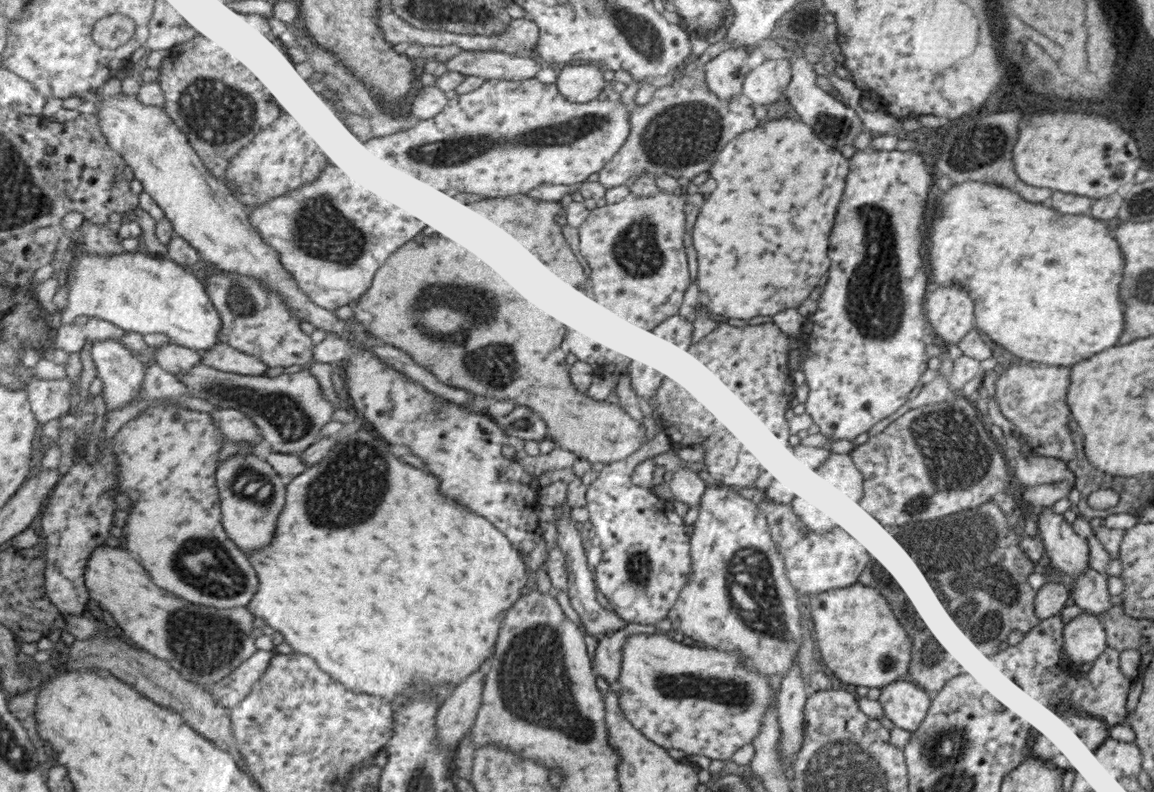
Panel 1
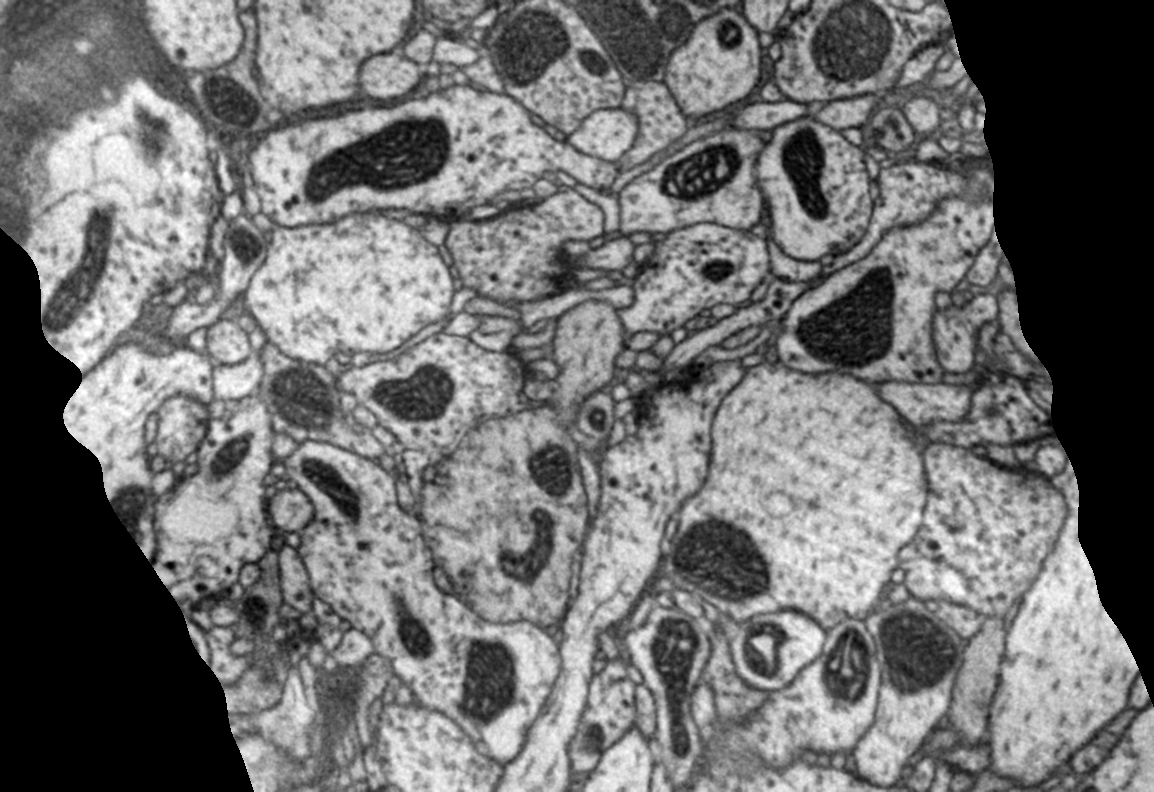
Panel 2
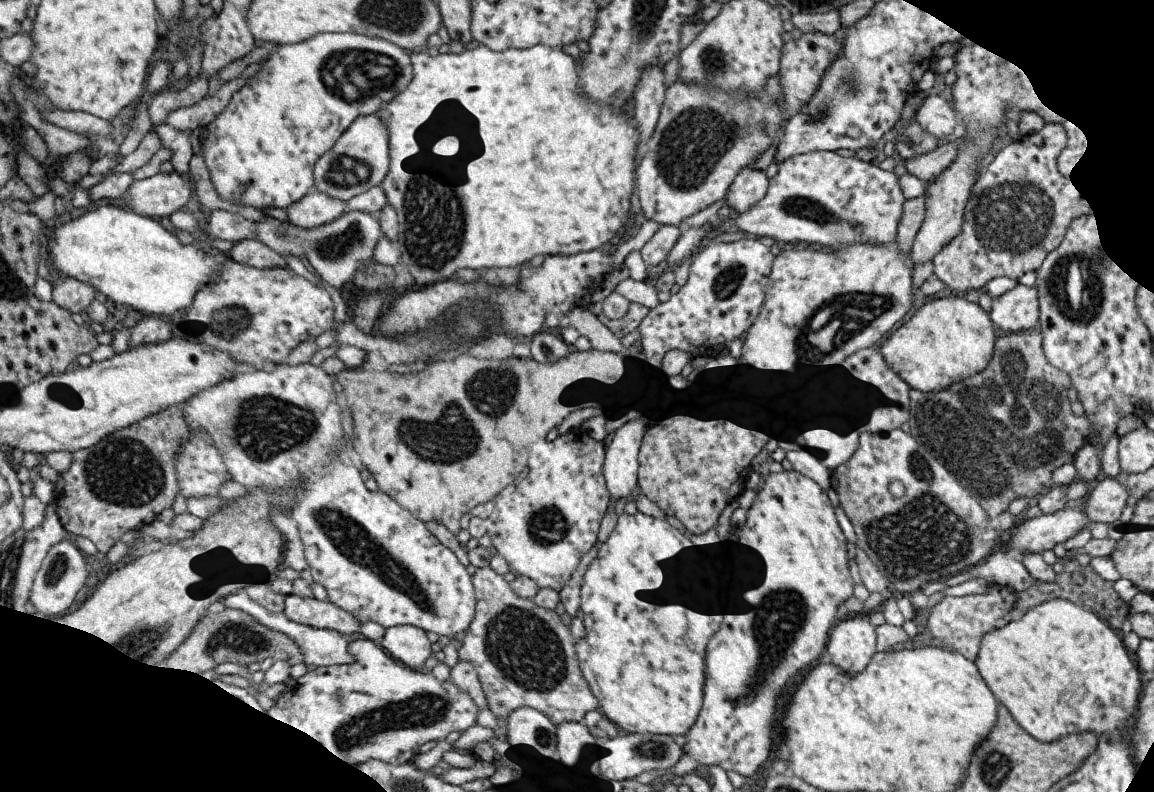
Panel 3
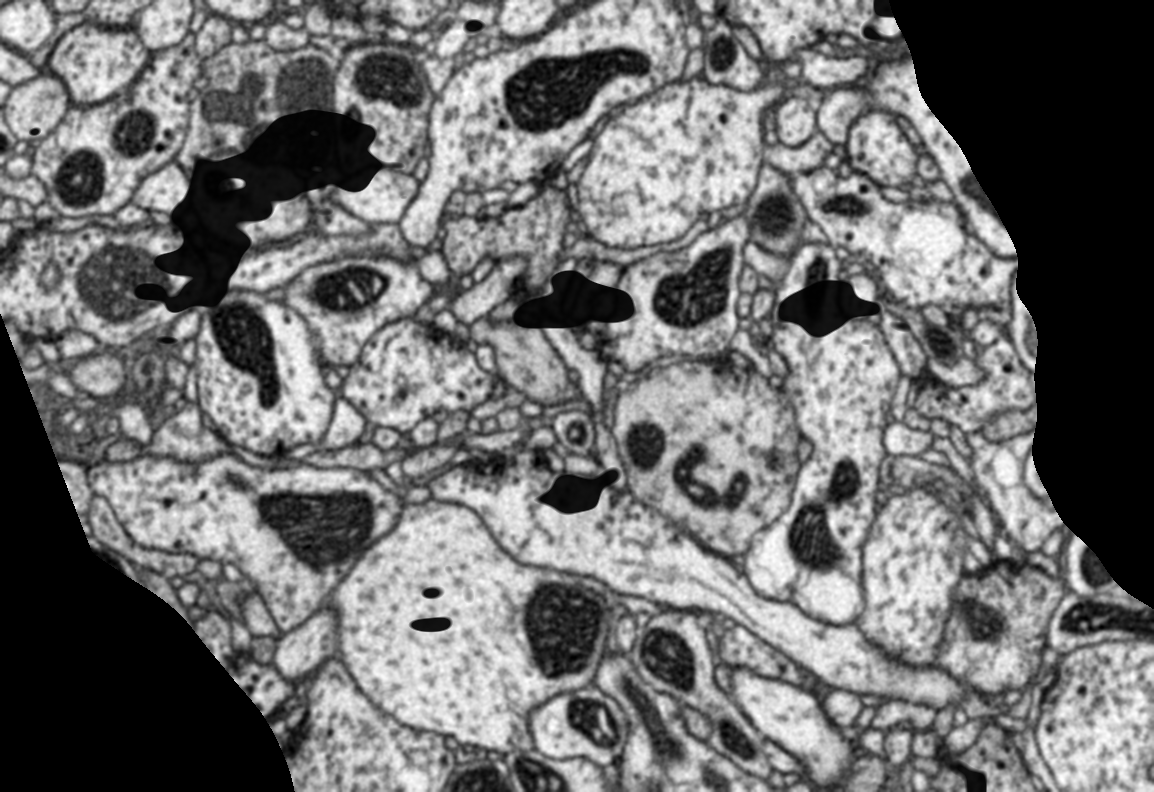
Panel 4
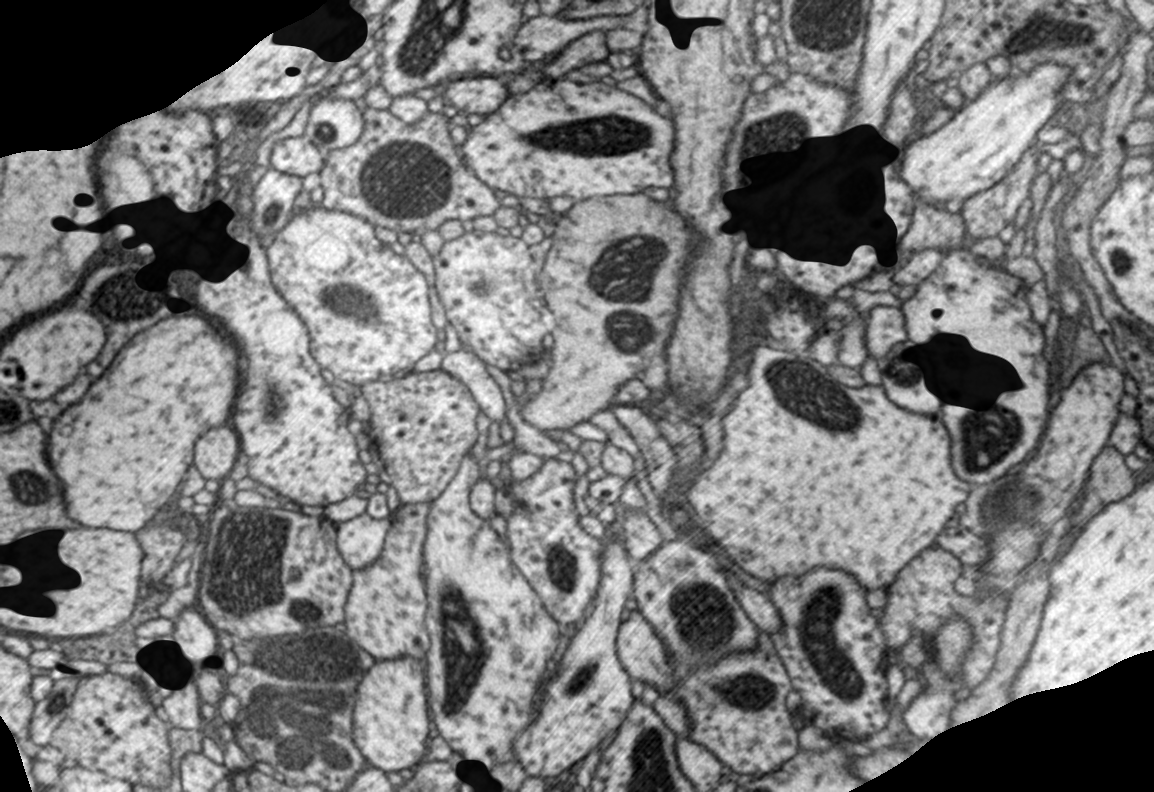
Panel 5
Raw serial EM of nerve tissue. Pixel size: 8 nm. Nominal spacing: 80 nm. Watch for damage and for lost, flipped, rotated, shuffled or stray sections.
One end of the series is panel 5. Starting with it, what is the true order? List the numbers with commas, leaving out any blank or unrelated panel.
5, 3, 1, 2, 4

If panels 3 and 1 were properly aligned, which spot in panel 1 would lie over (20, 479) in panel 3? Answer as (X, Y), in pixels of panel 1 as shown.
(129, 55)

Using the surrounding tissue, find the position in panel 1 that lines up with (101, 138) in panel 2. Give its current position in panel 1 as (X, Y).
(980, 21)

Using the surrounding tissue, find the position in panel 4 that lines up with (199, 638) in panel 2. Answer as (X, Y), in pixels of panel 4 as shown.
(1015, 343)

